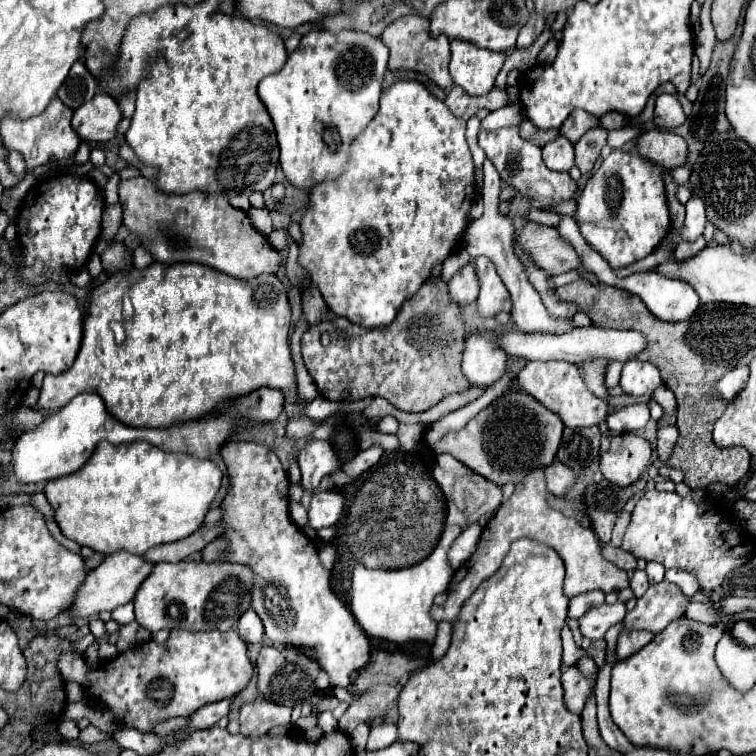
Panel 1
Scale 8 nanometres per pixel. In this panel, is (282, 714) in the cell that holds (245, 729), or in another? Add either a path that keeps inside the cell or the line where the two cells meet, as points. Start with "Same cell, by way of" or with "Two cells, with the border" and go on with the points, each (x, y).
Same cell, by way of (263, 717)

